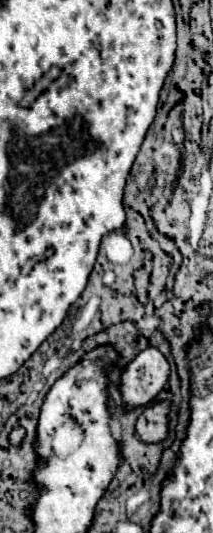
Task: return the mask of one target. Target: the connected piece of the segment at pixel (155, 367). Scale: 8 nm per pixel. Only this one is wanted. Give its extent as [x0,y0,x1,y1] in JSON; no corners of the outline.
[119,347,169,411]

